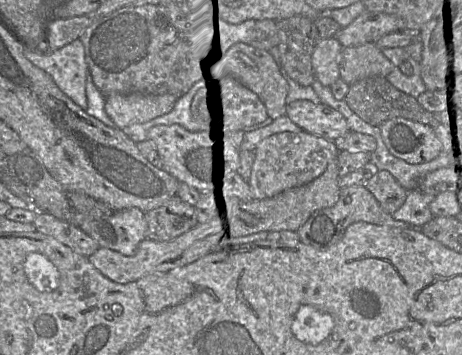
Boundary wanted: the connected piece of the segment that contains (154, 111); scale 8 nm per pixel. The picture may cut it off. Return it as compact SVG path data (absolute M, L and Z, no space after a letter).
M113 93L105 96L105 112L117 128L123 129L169 113L177 99L172 94Z

